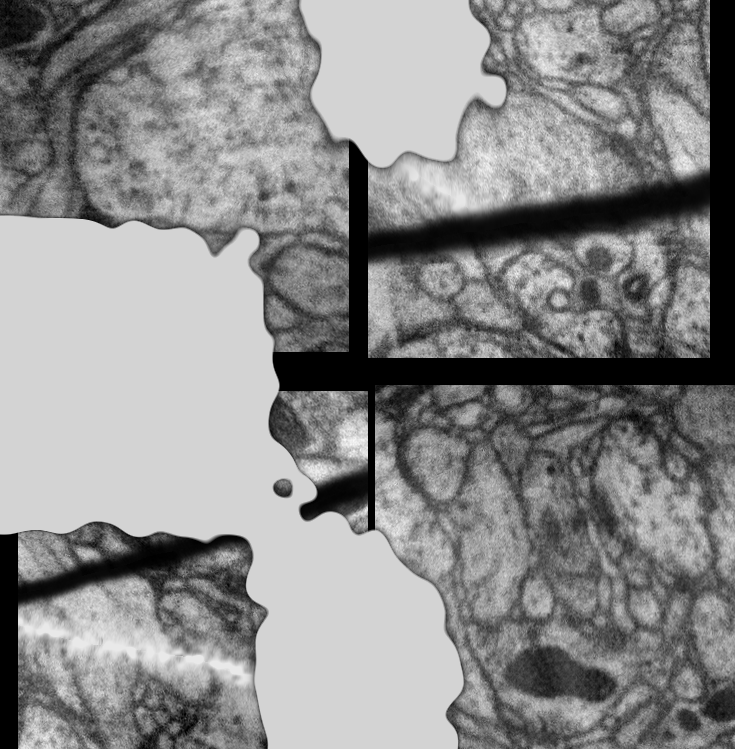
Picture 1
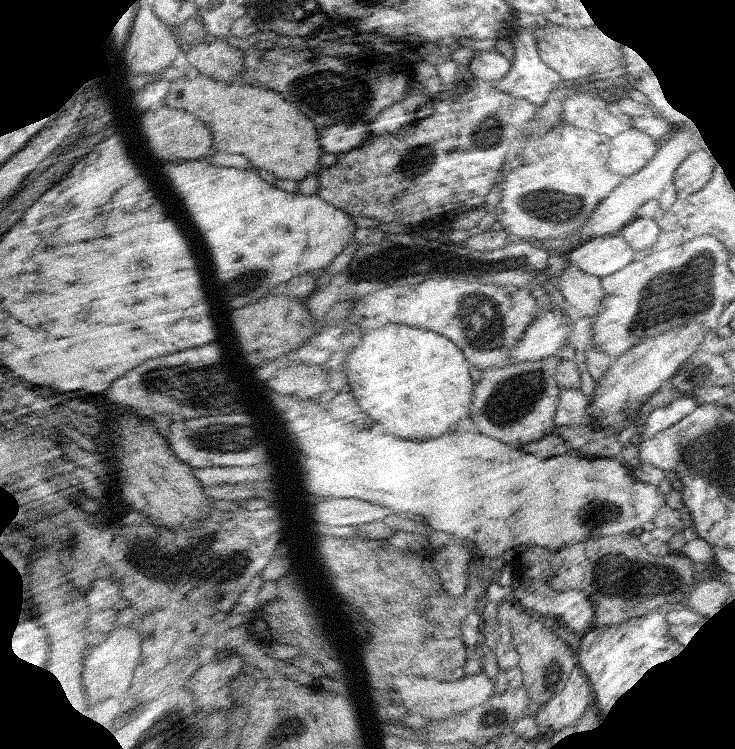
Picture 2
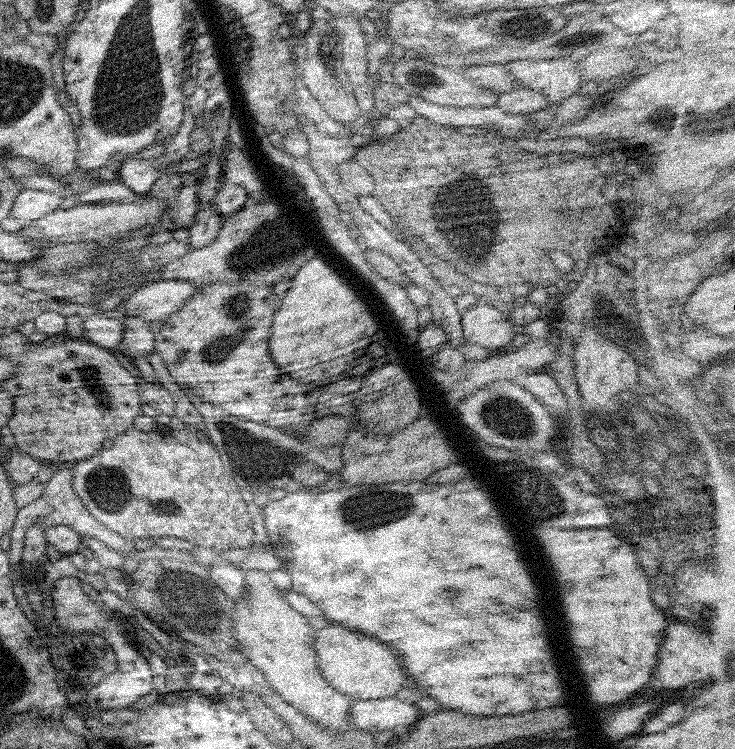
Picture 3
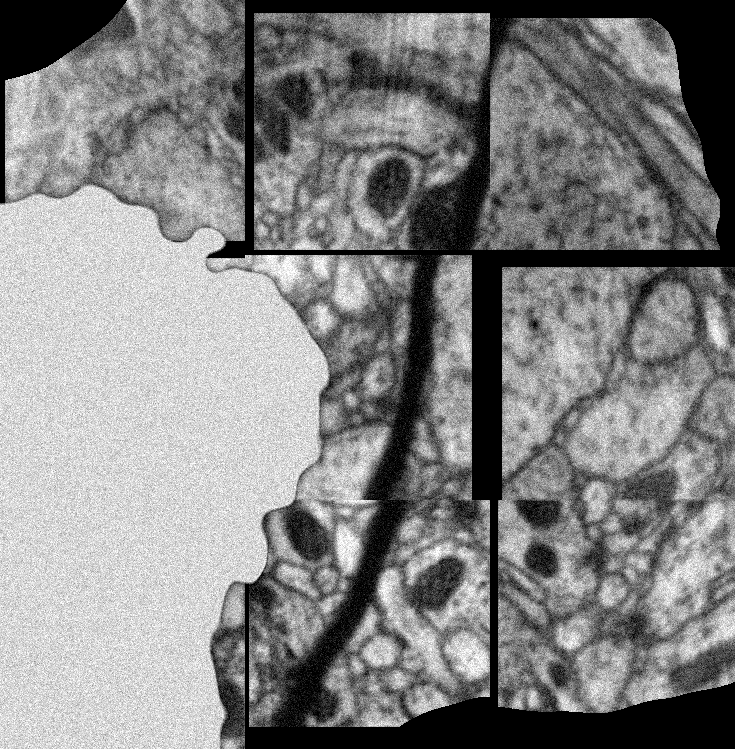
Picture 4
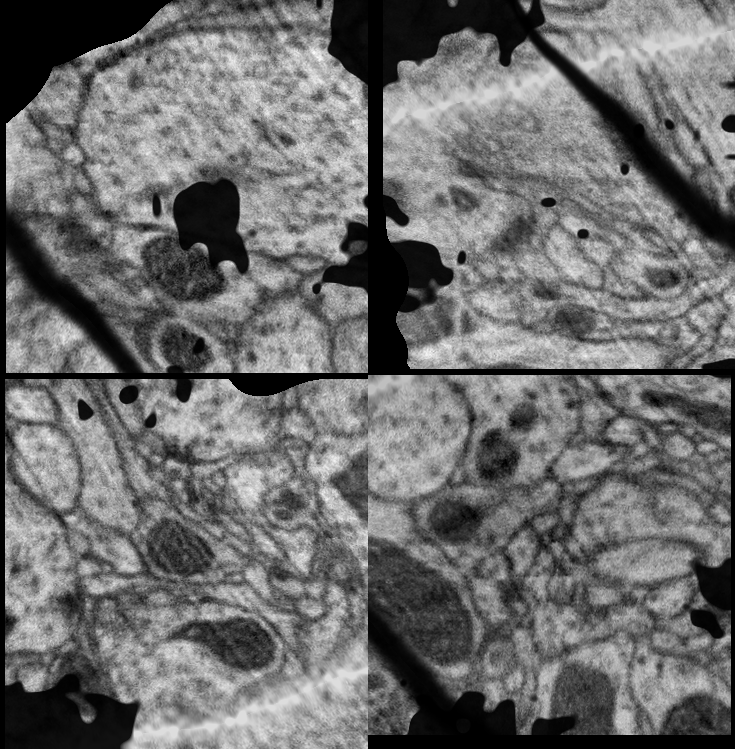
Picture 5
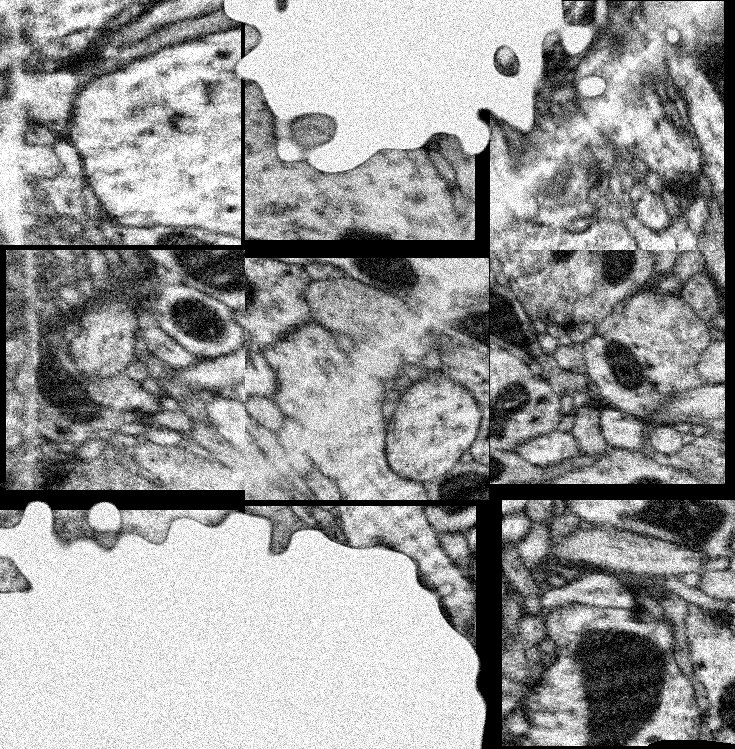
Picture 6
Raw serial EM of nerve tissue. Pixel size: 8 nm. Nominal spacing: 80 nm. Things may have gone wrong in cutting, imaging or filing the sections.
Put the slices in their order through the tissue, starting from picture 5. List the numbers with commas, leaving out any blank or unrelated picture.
5, 3, 6, 2, 4, 1

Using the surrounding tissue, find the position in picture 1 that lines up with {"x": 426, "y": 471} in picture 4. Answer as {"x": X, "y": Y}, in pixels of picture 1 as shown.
{"x": 474, "y": 717}

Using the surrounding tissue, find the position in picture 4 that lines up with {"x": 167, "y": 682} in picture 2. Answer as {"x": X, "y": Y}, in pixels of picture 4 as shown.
{"x": 151, "y": 33}

